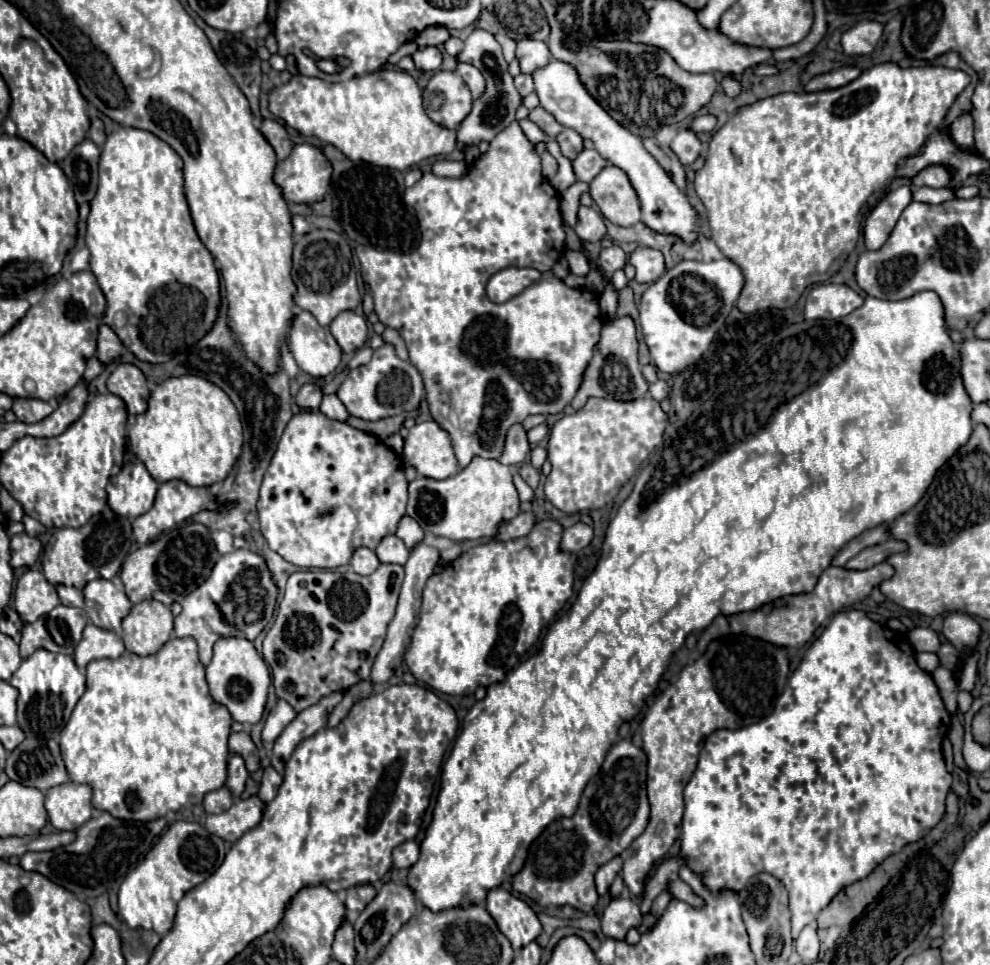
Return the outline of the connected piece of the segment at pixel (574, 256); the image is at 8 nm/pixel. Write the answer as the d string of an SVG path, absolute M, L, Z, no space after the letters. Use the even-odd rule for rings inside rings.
M568 250L566 252L566 258L568 258L568 264L570 264L570 272L576 274L576 276L586 276L590 266L588 266L588 260L582 252L572 252Z

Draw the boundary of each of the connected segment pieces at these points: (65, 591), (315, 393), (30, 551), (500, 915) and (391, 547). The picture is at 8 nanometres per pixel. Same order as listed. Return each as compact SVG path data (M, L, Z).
M58 584L56 590L58 590L60 602L64 606L76 606L76 608L84 606L84 594L82 594L82 590L78 590L74 586L62 586L62 584Z
M304 384L296 396L296 402L302 408L318 408L320 400L322 400L322 388L318 384Z
M26 532L16 534L10 542L10 566L12 568L22 568L22 566L32 566L38 560L40 554L40 542Z
M494 888L488 892L486 910L498 924L500 932L510 940L512 948L526 946L536 940L542 930L534 910L504 888Z
M386 536L380 546L376 548L376 554L380 558L380 562L390 562L390 564L400 564L404 566L404 562L408 560L408 548L404 546L404 542L398 536Z

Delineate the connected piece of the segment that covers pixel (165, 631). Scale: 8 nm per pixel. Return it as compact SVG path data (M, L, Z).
M142 600L132 606L122 622L122 640L128 652L148 656L158 652L172 636L172 612L158 600Z

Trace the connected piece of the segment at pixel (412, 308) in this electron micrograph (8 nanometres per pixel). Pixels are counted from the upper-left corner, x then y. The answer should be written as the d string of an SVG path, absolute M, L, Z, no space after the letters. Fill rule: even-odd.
M512 122L512 126L508 126L508 130L502 130L492 142L488 152L484 152L474 166L470 168L470 172L466 172L460 178L438 178L432 172L426 172L412 188L406 190L404 200L410 206L416 206L420 202L420 230L422 230L422 238L418 248L412 254L394 254L394 252L384 252L384 250L376 250L370 246L358 246L356 254L360 258L362 264L362 278L368 282L372 296L374 296L374 310L380 318L380 322L384 326L392 326L396 328L402 338L406 340L408 352L410 352L410 362L420 370L422 378L424 378L424 386L426 386L426 400L428 400L428 408L432 418L444 428L448 430L448 434L452 436L452 446L456 452L456 458L460 462L460 468L468 466L468 462L472 460L472 456L482 456L482 458L500 458L502 448L504 448L504 434L508 430L508 426L522 422L526 416L530 414L558 414L564 410L566 404L570 404L570 400L574 398L578 386L580 386L580 378L584 372L584 366L588 366L590 358L592 358L592 350L596 346L596 338L600 338L600 326L604 324L604 316L600 314L598 308L598 300L590 290L578 290L578 288L568 288L562 280L552 278L550 268L554 266L554 262L560 258L560 250L564 250L564 226L562 226L562 216L560 216L560 198L556 188L552 188L552 184L542 176L540 172L540 156L534 150L534 144L524 136L524 132L520 130L518 122ZM508 266L534 266L542 272L542 280L538 284L532 284L530 288L526 288L520 296L510 298L504 304L494 304L488 300L486 296L486 282L490 280L490 276L502 268Z

